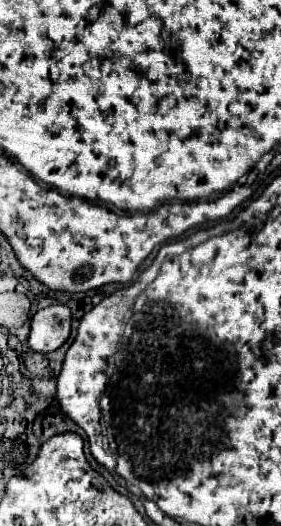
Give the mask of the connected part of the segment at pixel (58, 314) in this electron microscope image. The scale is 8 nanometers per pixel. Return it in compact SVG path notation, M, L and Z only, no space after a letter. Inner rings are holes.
M55 304L39 310L31 318L29 346L35 352L53 352L57 350L71 332L71 310L69 306Z

